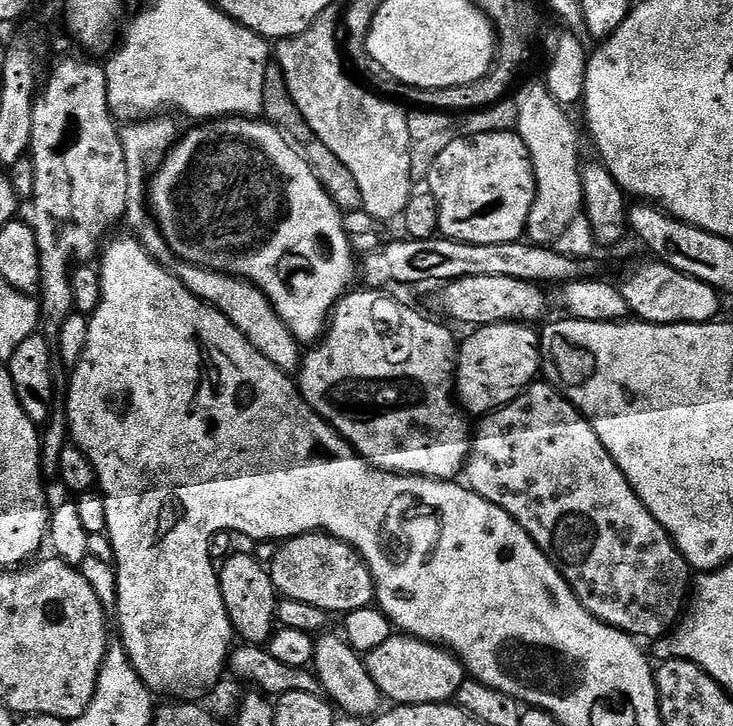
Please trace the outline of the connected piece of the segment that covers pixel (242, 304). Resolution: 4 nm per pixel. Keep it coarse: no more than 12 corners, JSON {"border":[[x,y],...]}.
{"border":[[172,258],[186,290],[217,308],[278,370],[299,373],[302,345],[262,290]]}

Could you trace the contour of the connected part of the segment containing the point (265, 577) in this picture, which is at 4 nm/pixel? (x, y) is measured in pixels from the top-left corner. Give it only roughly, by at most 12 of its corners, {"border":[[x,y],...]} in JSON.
{"border":[[252,554],[219,565],[218,595],[241,641],[278,624],[271,571]]}

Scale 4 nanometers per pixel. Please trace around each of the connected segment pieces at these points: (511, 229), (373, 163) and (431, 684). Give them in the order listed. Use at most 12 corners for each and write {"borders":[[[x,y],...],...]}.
{"borders":[[[509,130],[438,154],[441,237],[525,235],[536,176]],[[339,7],[274,64],[310,130],[354,174],[360,208],[403,217],[408,112],[348,77]],[[394,634],[364,656],[393,705],[446,704],[466,678],[447,648]]]}

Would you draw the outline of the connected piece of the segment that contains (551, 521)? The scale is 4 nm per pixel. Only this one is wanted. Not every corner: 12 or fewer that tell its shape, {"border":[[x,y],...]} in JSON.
{"border":[[533,382],[467,487],[602,623],[649,642],[690,569],[592,423]]}

